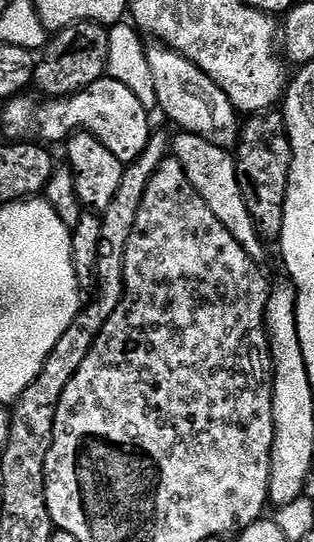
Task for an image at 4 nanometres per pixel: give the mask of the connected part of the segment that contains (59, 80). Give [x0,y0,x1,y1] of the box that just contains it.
[35,22,110,99]

